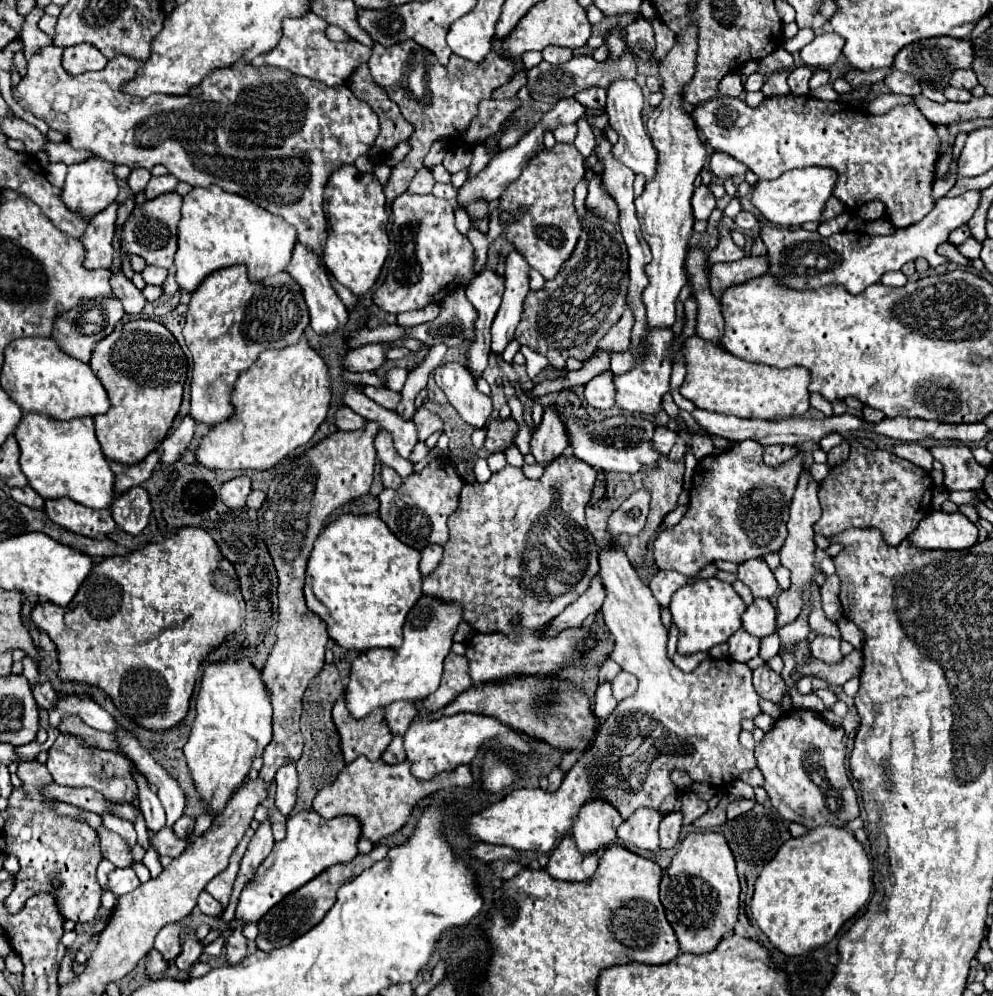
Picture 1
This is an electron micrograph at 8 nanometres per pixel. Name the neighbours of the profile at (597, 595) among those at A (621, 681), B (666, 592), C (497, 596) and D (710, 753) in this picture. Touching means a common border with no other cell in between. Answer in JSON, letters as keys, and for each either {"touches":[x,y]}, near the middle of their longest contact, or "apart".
{"A":"apart","B":"apart","C":{"touches":[574,599]},"D":{"touches":[605,591]}}

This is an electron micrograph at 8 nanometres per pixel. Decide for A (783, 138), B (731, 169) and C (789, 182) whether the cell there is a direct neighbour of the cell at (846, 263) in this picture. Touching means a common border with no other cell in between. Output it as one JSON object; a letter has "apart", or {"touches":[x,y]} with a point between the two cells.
{"A":{"touches":[919,220]},"B":"apart","C":{"touches":[787,227]}}

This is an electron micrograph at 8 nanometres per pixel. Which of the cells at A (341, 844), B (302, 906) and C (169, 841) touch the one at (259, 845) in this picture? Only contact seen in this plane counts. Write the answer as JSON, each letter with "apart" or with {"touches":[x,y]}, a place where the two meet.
{"A":{"touches":[252,879]},"B":"apart","C":"apart"}

